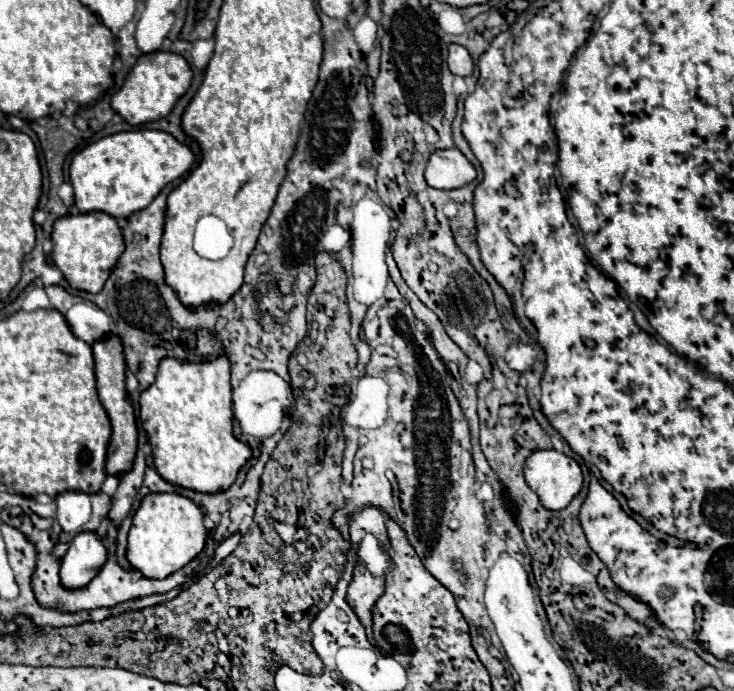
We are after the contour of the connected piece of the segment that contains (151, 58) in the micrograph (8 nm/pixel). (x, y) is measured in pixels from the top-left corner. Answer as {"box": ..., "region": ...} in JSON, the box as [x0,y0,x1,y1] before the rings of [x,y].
{"box":[111,50,193,126],"region":[[[161,50],[153,54],[143,54],[125,76],[123,86],[111,96],[111,108],[119,112],[123,120],[129,122],[131,126],[161,120],[173,110],[175,102],[187,92],[191,78],[193,78],[191,68],[183,56]]]}

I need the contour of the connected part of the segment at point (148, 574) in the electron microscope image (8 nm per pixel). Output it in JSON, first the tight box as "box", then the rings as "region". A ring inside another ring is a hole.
{"box":[125,494,207,578],"region":[[[147,494],[133,514],[125,556],[145,578],[167,578],[199,556],[205,538],[207,530],[203,526],[203,512],[195,502],[181,494]]]}

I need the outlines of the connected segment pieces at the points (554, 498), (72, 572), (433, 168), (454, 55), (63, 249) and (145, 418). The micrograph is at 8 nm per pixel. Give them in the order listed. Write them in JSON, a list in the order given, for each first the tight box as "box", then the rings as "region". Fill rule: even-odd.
[{"box":[523,450,583,510],"region":[[[537,450],[537,452],[533,452],[525,462],[523,474],[525,474],[527,486],[539,496],[539,502],[547,510],[563,510],[577,496],[577,492],[583,486],[583,474],[581,474],[579,464],[573,458],[569,458],[569,456],[565,456],[557,450]]]},{"box":[61,532,107,590],"region":[[[79,532],[69,542],[69,550],[61,558],[61,586],[67,590],[87,586],[101,570],[105,560],[107,550],[103,540],[95,532]]]},{"box":[425,150,477,190],"region":[[[433,150],[425,168],[425,180],[433,188],[453,190],[473,182],[477,176],[473,164],[457,150]]]},{"box":[449,44,473,76],"region":[[[449,44],[449,70],[457,76],[469,76],[473,72],[473,62],[469,52],[459,44]]]},{"box":[51,212,125,294],"region":[[[103,212],[57,218],[53,224],[51,242],[53,242],[51,260],[63,272],[67,284],[75,290],[85,290],[93,294],[103,288],[109,272],[115,268],[125,248],[123,234],[121,228],[117,226],[117,220]]]},{"box":[139,356,251,494],"region":[[[219,356],[217,360],[211,360],[211,362],[187,362],[187,364],[183,364],[181,360],[175,360],[175,358],[163,358],[161,364],[159,364],[159,370],[157,370],[157,380],[141,394],[139,404],[141,404],[139,418],[141,418],[143,430],[147,432],[147,440],[149,440],[151,450],[153,450],[155,470],[169,484],[175,484],[175,486],[181,486],[181,488],[187,488],[187,490],[193,490],[193,492],[207,492],[207,494],[223,492],[235,482],[239,468],[251,458],[251,448],[245,442],[241,442],[233,436],[233,412],[231,412],[233,402],[231,402],[231,384],[229,384],[229,360],[225,356]]]}]

